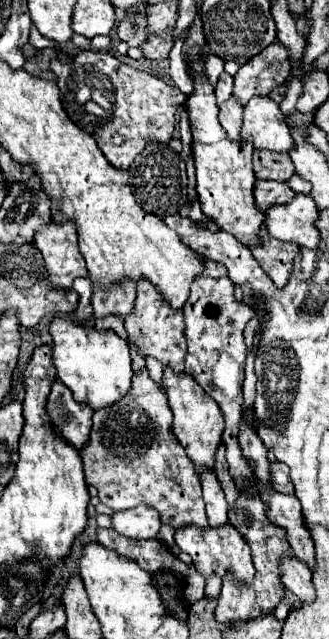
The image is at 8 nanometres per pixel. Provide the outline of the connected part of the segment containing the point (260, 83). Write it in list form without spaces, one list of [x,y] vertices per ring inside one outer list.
[[[273,42],[235,74],[233,98],[245,106],[253,96],[267,96],[289,76],[289,52]]]

